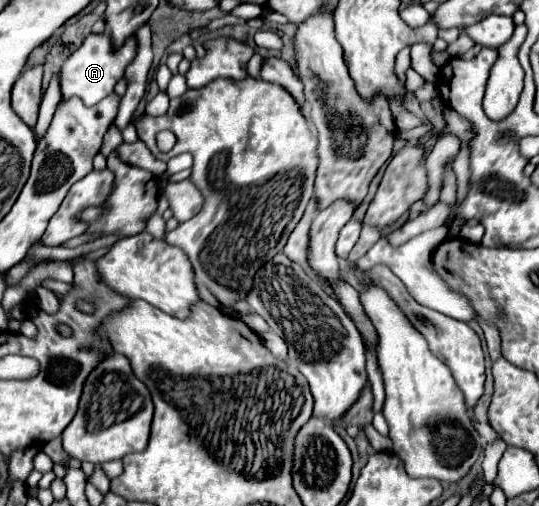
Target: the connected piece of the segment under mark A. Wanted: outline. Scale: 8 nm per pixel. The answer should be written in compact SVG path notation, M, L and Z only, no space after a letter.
M107 32L89 34L85 38L85 44L81 44L81 48L77 48L77 52L73 52L61 68L61 94L63 94L63 98L79 96L85 102L85 106L97 104L99 100L103 100L105 96L109 96L113 92L117 80L125 74L125 68L137 56L137 50L139 50L137 36L129 36L121 46L115 48L111 34L107 34Z

